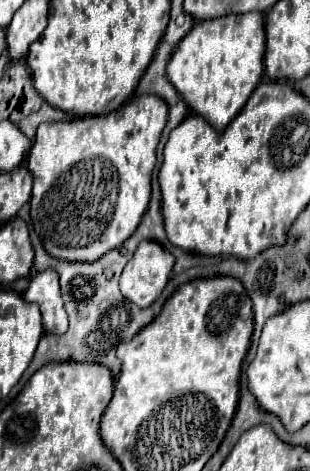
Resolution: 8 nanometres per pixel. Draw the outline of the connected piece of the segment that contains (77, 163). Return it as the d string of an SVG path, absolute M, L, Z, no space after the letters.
M147 94L107 116L39 126L27 156L27 168L35 178L29 204L33 230L51 256L67 262L95 262L137 230L149 206L155 148L165 122L167 104Z

